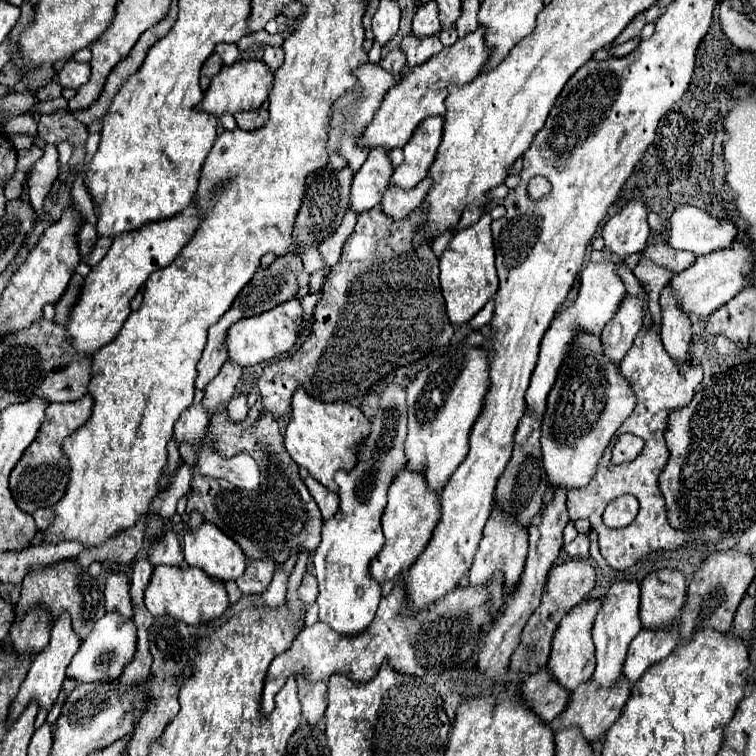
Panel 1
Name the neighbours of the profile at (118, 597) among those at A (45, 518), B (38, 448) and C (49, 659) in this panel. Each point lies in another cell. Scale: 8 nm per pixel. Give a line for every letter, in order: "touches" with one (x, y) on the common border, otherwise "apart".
A: apart
B: apart
C: apart

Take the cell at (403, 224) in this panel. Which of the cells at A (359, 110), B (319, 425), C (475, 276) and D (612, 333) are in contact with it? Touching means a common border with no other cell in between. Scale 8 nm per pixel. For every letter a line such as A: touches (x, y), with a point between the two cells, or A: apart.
A: apart
B: touches (313, 397)
C: touches (442, 294)
D: apart

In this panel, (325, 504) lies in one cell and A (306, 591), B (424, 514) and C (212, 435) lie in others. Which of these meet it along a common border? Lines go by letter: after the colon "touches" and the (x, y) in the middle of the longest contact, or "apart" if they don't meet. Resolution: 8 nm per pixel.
A: apart
B: apart
C: touches (313, 499)

